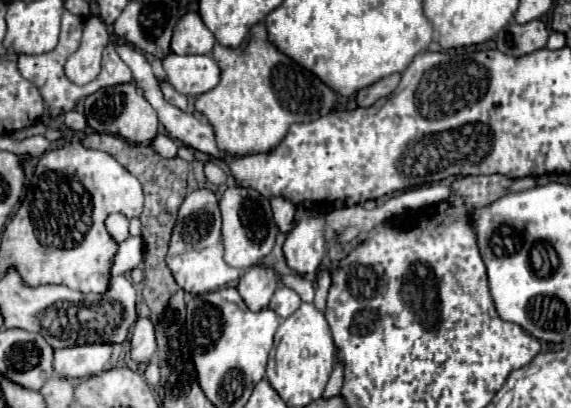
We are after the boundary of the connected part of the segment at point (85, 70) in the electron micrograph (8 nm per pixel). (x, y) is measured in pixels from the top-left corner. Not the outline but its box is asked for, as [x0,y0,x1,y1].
[73,16,109,84]

